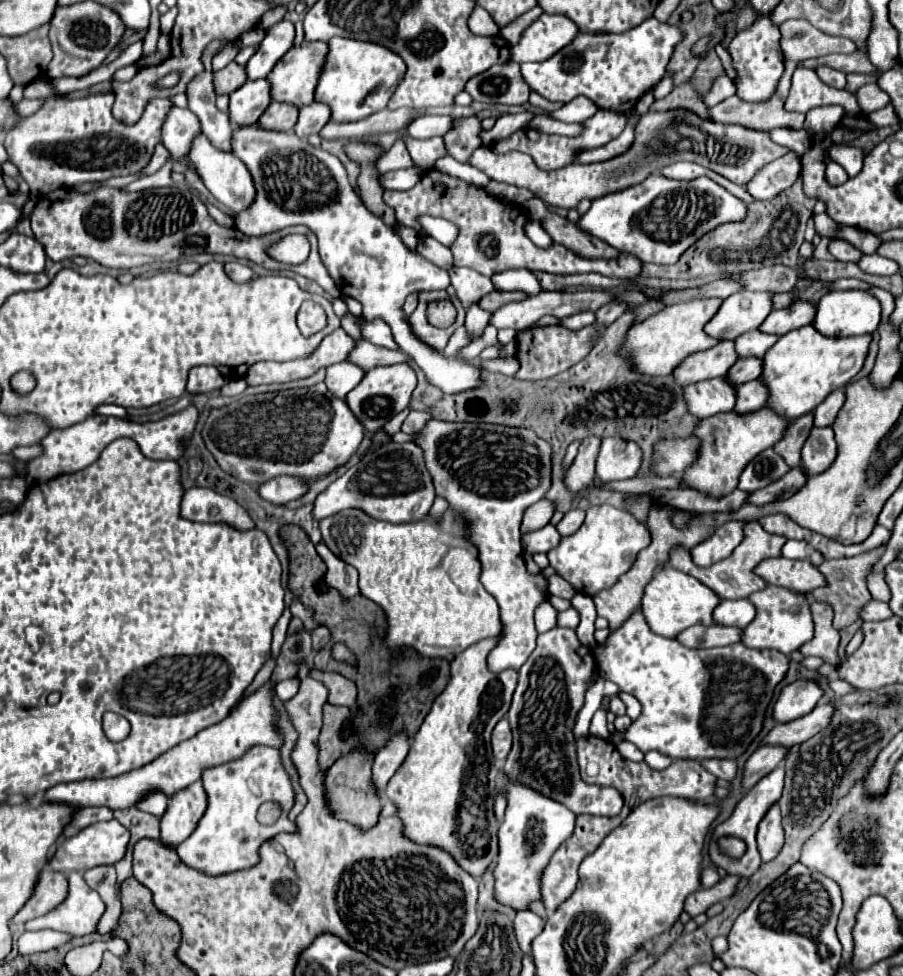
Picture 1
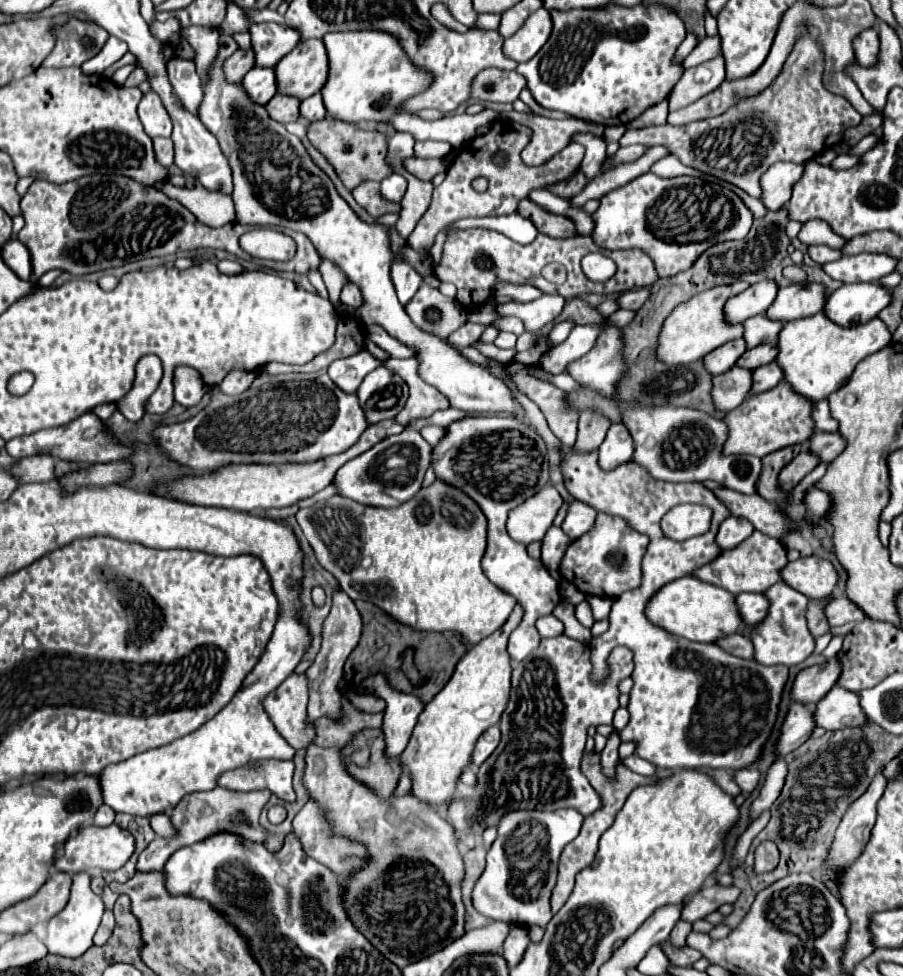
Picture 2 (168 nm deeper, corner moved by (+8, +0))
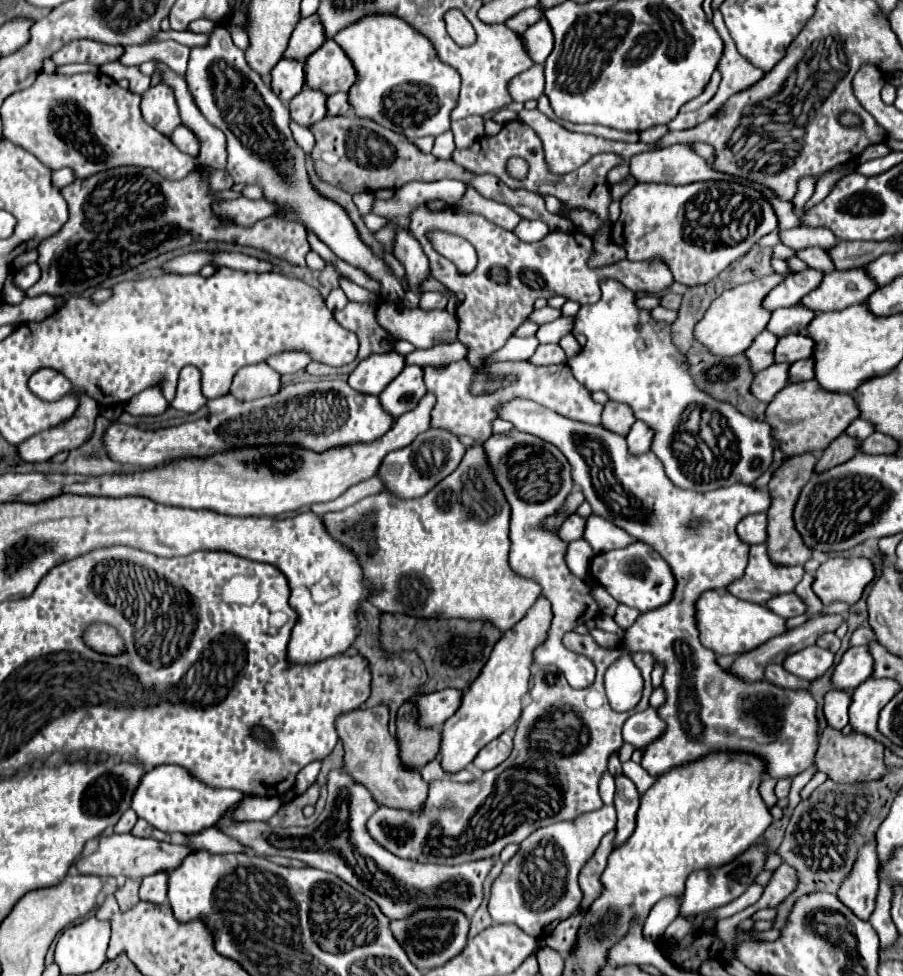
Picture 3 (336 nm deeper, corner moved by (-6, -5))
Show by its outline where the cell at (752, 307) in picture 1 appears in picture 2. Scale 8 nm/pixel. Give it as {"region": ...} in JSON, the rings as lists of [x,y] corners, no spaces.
{"region":[[[774,281],[754,283],[746,291],[738,293],[726,301],[724,317],[730,323],[744,323],[746,319],[750,319],[754,315],[762,315],[772,305],[776,293],[778,293],[778,287]]]}

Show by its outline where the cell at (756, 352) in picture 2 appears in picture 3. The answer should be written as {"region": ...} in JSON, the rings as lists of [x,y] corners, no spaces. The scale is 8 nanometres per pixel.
{"region":[[[790,334],[778,340],[776,344],[776,362],[798,362],[812,356],[812,338],[802,334]]]}

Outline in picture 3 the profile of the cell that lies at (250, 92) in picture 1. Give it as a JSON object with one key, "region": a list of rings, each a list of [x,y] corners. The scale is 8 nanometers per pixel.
{"region":[[[282,58],[272,70],[272,92],[284,102],[292,100],[302,90],[304,82],[304,60]]]}

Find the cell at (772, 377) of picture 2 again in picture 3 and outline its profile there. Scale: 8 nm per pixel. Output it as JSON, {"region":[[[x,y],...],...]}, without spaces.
{"region":[[[814,358],[798,360],[790,366],[790,382],[802,382],[814,378]]]}

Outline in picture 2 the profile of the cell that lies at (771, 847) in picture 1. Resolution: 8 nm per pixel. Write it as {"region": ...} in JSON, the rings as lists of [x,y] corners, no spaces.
{"region":[[[762,841],[756,847],[754,855],[756,855],[756,865],[754,865],[756,873],[772,871],[778,865],[778,847],[772,841]]]}

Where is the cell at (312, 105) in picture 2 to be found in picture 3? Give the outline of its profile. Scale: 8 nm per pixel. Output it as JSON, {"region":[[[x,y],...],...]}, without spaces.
{"region":[[[338,92],[338,94],[332,94],[332,96],[328,98],[328,116],[346,114],[348,110],[350,110],[348,92]]]}

